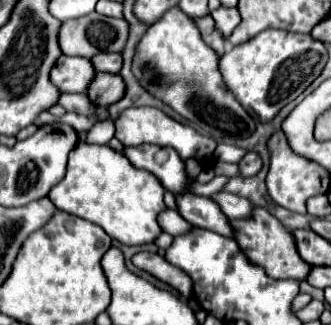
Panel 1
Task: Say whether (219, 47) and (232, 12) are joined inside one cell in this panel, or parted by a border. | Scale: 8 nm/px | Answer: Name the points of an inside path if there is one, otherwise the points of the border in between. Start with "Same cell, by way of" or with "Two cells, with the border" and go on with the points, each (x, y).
Two cells, with the border (211, 13), (212, 17), (214, 18), (217, 30), (220, 31), (220, 33), (225, 38), (227, 38)

